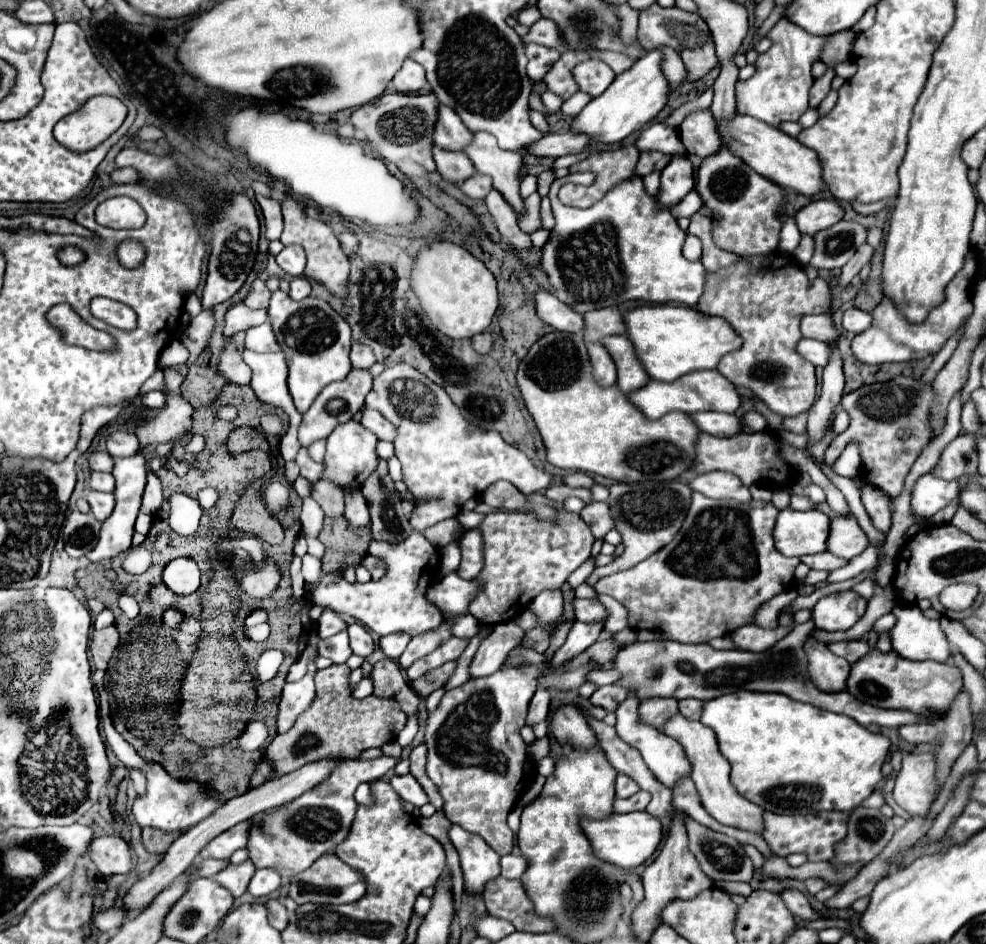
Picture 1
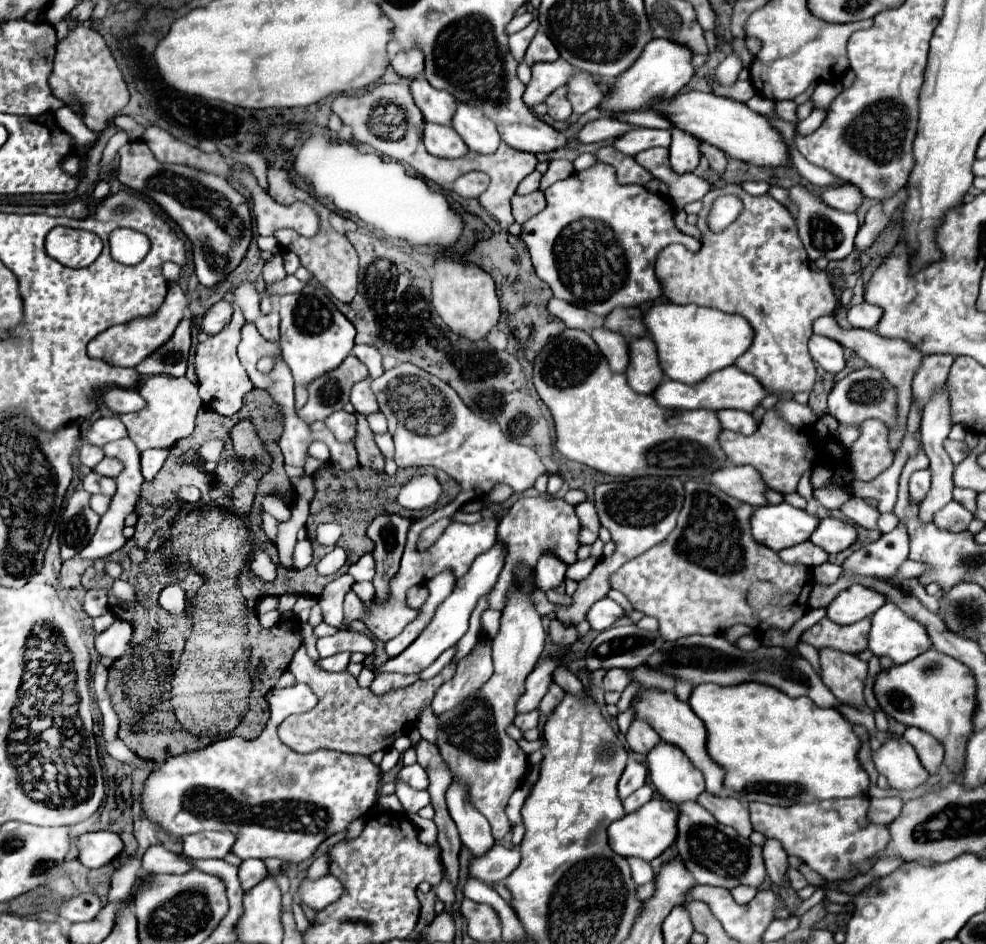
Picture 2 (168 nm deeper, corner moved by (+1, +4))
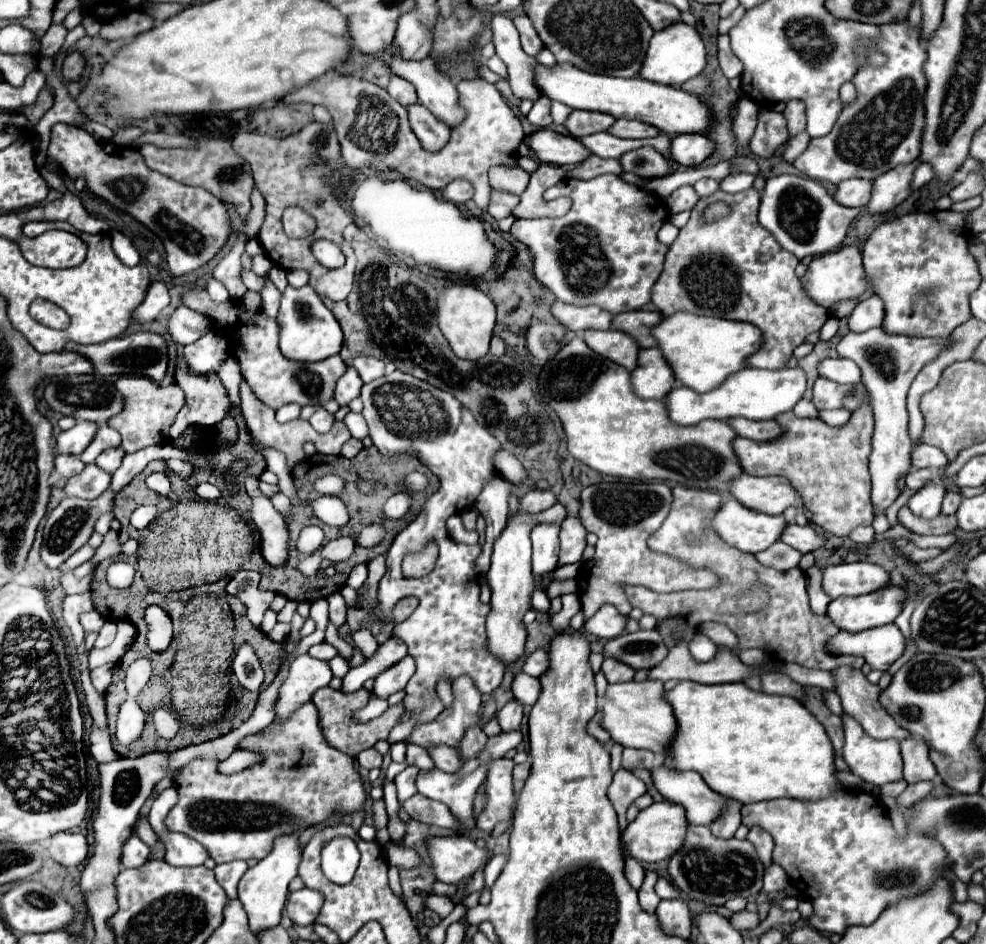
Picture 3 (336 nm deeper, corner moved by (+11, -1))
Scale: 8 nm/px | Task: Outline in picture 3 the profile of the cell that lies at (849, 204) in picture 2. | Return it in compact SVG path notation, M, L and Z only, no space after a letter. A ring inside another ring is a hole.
M848 179L838 185L834 199L844 207L864 207L868 203L868 195L872 191L872 183L866 179Z

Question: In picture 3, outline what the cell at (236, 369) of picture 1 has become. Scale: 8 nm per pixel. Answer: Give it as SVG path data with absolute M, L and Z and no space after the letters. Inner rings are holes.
M180 361L178 363L178 367L176 367L176 383L186 393L186 407L176 417L176 423L172 425L172 431L168 433L170 439L176 439L176 435L180 435L180 431L184 431L188 427L196 427L196 425L200 425L200 427L214 427L214 425L218 425L226 417L228 409L232 407L232 401L228 397L228 389L224 387L224 383L218 377L218 367L222 363L224 361L220 361L214 369L210 369L206 373L196 373L194 369L188 367L186 361Z

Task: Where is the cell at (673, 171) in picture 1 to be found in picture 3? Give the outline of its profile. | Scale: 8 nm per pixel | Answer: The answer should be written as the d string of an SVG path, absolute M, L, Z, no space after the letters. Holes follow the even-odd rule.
M674 135L670 139L670 157L684 167L700 165L714 151L714 143L706 135Z

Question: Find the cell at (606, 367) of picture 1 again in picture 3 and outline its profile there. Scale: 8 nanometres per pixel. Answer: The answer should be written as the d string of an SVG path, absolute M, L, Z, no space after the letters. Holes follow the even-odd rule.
M588 329L588 331L582 333L582 339L588 343L588 347L592 351L610 359L612 363L616 363L616 365L620 365L628 371L632 371L632 367L636 367L638 345L632 337L624 335L622 331L616 331L616 329L606 329L606 331Z

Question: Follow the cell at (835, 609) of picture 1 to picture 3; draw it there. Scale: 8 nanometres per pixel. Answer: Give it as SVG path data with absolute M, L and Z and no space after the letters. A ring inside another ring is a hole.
M890 585L872 595L840 597L828 605L826 613L832 617L832 623L844 631L864 631L892 623L902 611L904 595L906 589Z

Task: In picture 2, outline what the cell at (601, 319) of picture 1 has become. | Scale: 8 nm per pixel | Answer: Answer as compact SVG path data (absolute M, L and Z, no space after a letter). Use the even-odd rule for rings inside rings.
M616 308L606 316L606 328L622 334L624 338L642 338L646 336L642 316L640 308Z

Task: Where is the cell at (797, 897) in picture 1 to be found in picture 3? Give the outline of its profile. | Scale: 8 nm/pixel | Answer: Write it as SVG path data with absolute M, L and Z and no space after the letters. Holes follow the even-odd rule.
M752 827L750 833L748 833L748 841L754 845L754 849L756 849L758 859L762 861L762 865L770 867L772 865L772 849L774 849L772 837L766 831L760 831L760 829Z

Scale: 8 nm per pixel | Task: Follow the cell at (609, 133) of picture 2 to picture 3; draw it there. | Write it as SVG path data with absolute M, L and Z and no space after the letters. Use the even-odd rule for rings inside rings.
M618 119L610 129L610 135L614 137L622 137L622 139L642 139L642 137L652 137L656 135L656 127L648 127L646 123L636 123L636 121L628 121L628 119Z

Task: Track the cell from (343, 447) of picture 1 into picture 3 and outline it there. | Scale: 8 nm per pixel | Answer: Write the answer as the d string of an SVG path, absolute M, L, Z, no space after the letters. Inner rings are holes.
M320 407L312 417L310 417L310 425L318 431L318 433L328 433L334 425L334 415L330 415L324 407Z

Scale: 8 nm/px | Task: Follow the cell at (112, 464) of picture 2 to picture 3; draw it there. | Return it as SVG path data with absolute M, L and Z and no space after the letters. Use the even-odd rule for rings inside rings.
M112 449L112 451L104 451L98 459L96 459L96 465L106 471L106 473L114 473L118 467L120 467L120 461L124 457L124 451L122 449Z

